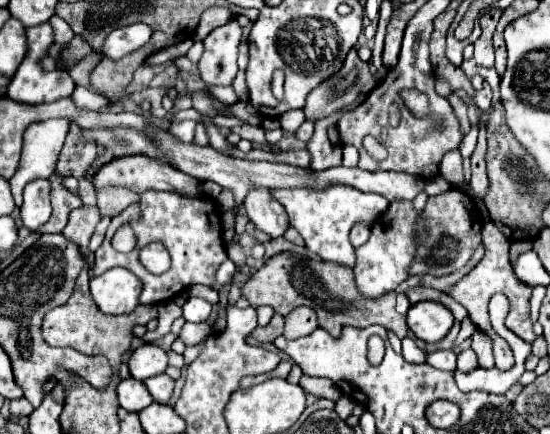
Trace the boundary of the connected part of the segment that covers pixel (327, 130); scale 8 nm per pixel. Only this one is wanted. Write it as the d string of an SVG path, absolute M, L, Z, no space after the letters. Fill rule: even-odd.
M349 110L335 112L323 120L315 122L313 138L307 142L307 150L311 154L311 170L325 170L333 166L341 166L341 152L343 144L337 134L337 120L341 114Z

